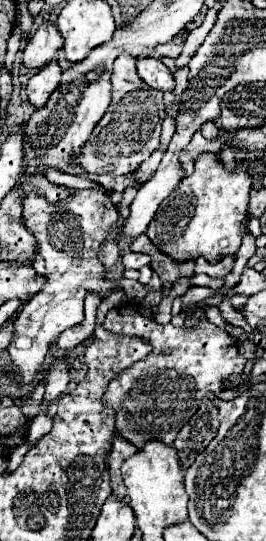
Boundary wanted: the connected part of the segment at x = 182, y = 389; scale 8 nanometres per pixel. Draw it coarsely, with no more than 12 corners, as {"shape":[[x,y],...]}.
{"shape":[[137,304],[103,328],[151,354],[115,376],[103,404],[137,450],[171,446],[201,398],[247,362],[207,318],[145,320]]}

